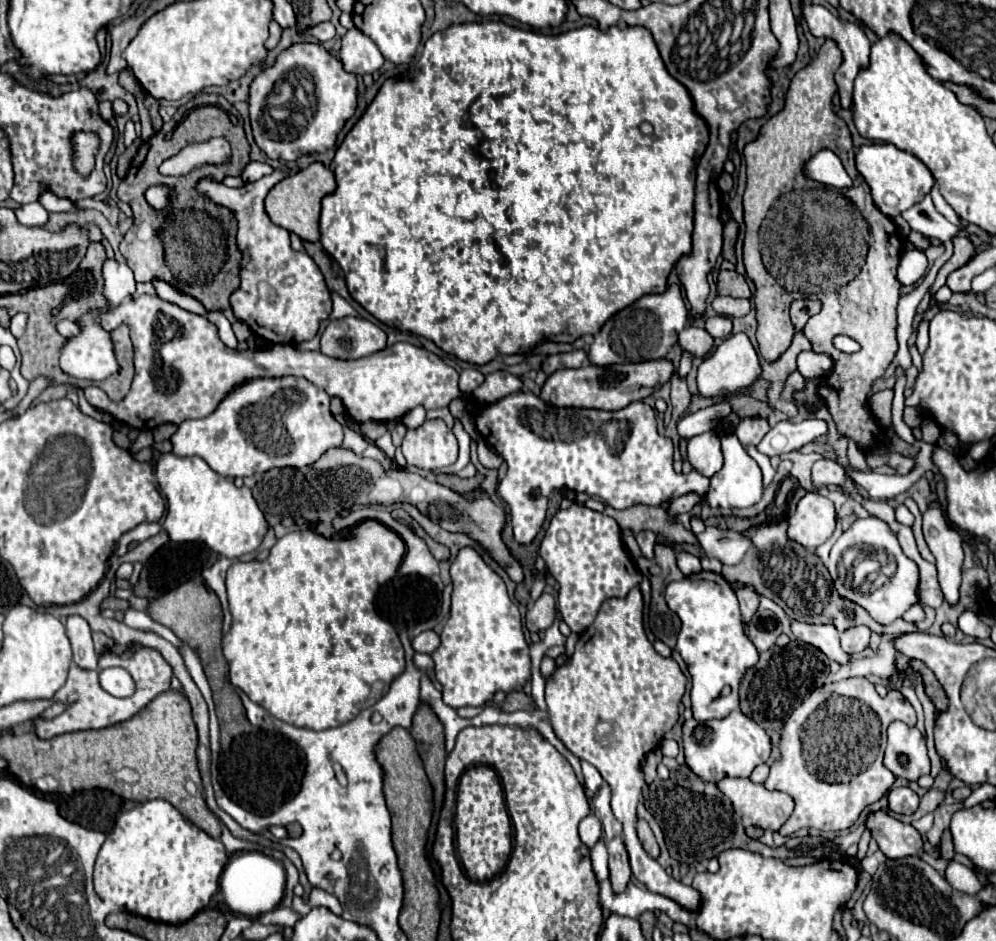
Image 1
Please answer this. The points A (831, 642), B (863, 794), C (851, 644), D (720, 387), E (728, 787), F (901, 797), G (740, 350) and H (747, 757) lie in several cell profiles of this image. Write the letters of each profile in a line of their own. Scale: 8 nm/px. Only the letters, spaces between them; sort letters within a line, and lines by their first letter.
A
B
C
D G
E
F
H

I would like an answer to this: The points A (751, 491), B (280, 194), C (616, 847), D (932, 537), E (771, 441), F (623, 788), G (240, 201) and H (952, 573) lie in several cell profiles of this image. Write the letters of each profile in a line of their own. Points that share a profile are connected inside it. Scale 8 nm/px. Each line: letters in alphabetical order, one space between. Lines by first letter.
A
B
C
D H
E
F
G

